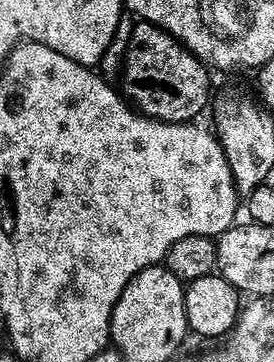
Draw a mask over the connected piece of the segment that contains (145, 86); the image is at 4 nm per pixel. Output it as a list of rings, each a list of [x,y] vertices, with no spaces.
[[[137,22],[133,24],[133,33],[129,39],[129,51],[123,61],[123,77],[125,88],[123,92],[135,105],[143,116],[150,116],[152,120],[162,120],[164,124],[188,124],[196,121],[211,108],[213,96],[213,80],[210,69],[194,52],[189,52],[169,32],[164,32],[159,26]]]

